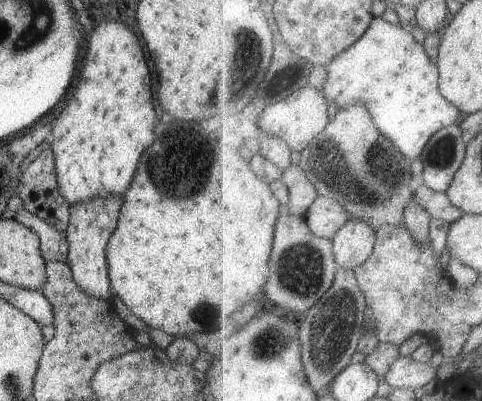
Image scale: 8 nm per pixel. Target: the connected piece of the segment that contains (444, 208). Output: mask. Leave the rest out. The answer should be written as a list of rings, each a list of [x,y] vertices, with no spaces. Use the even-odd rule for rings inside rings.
[[[419,182],[416,189],[416,201],[421,203],[432,217],[441,218],[453,224],[465,216],[465,210],[451,200],[448,191],[435,190],[422,182]]]

